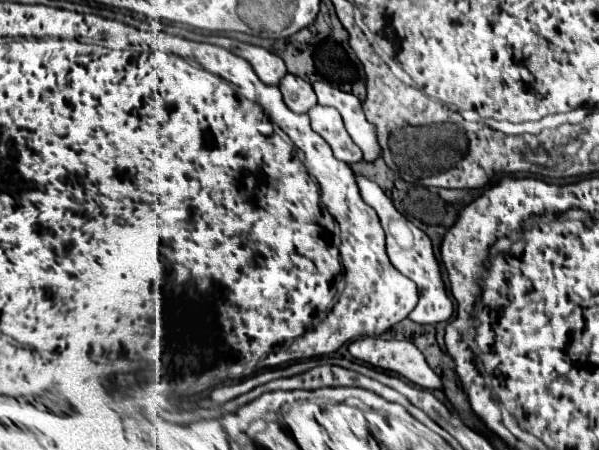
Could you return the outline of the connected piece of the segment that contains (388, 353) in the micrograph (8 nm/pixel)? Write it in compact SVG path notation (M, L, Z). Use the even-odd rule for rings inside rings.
M359 338L349 344L353 358L363 360L379 370L391 370L405 376L409 382L421 388L441 388L439 376L429 368L423 354L411 342L381 340L381 338Z

